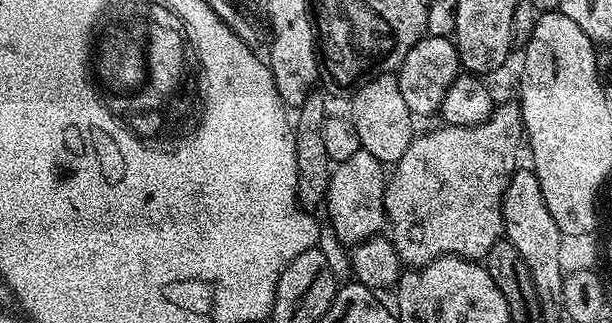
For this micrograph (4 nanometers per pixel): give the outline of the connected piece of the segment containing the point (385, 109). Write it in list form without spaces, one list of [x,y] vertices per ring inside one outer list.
[[[396,73],[384,74],[363,84],[363,88],[351,95],[350,102],[353,103],[347,114],[359,136],[361,149],[371,152],[371,156],[375,156],[375,160],[383,164],[396,164],[415,137],[415,115],[403,101],[403,92],[399,92]]]

